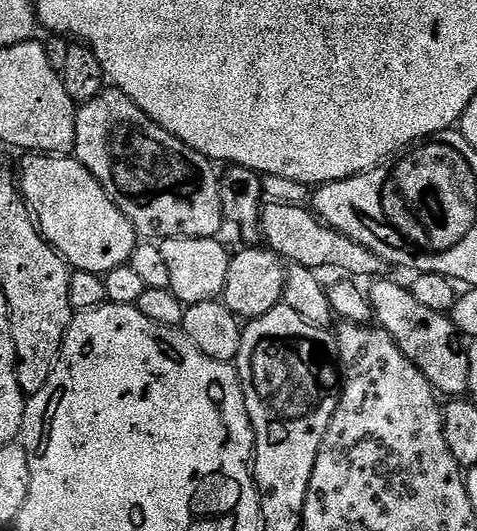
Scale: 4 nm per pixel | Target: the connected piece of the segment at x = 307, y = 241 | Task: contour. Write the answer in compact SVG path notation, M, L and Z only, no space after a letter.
M265 203L260 214L259 231L262 233L262 240L264 236L263 243L289 265L301 264L311 269L338 266L352 278L359 278L358 276L376 278L383 273L380 271L385 271L386 268L384 260L378 258L378 254L366 250L366 246L362 246L351 240L346 234L334 230L308 206L303 208L300 204Z

